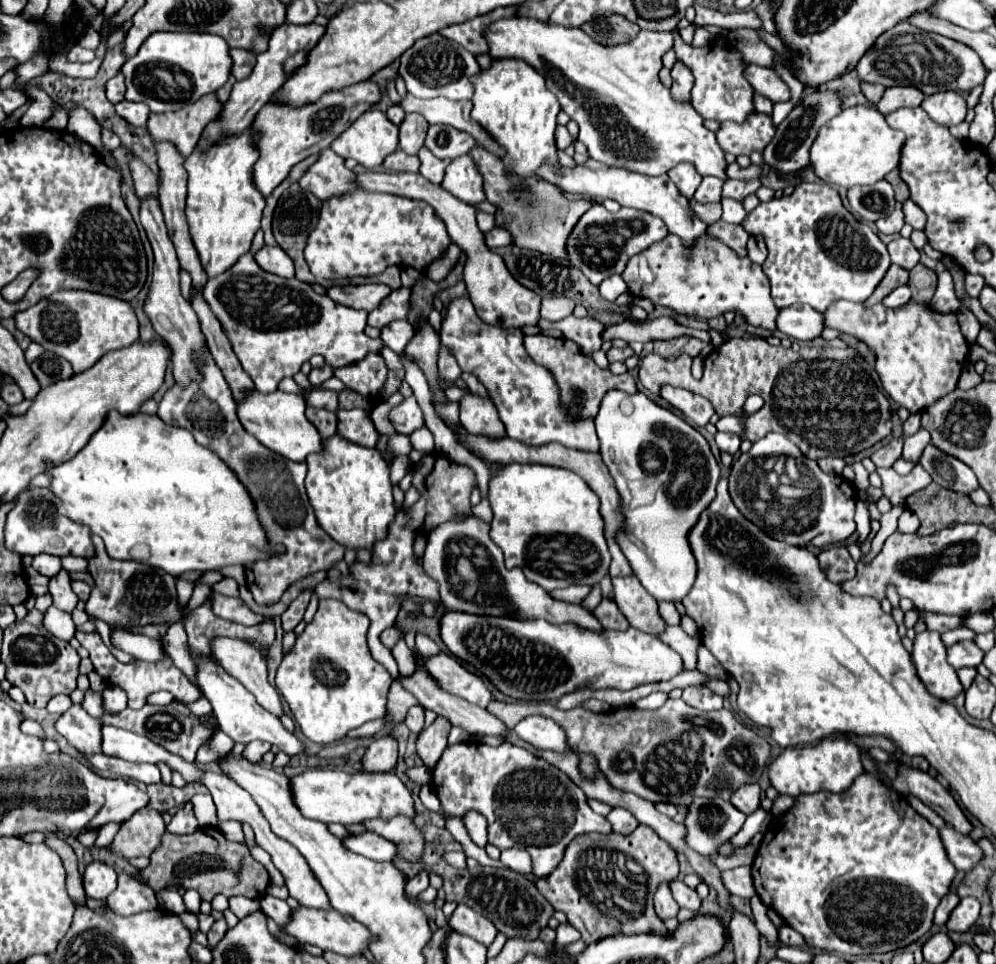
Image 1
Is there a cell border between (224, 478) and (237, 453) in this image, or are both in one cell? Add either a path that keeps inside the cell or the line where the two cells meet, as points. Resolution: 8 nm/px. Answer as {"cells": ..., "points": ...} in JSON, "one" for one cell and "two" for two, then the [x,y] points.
{"cells":"two","points":[[198,443],[207,447],[209,452],[216,453],[235,472],[240,483],[248,490],[248,495],[252,498],[254,505]]}

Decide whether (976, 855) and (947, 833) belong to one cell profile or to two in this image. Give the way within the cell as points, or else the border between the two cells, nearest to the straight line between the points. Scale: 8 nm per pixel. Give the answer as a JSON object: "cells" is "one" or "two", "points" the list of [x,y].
{"cells":"one","points":[[960,847]]}

